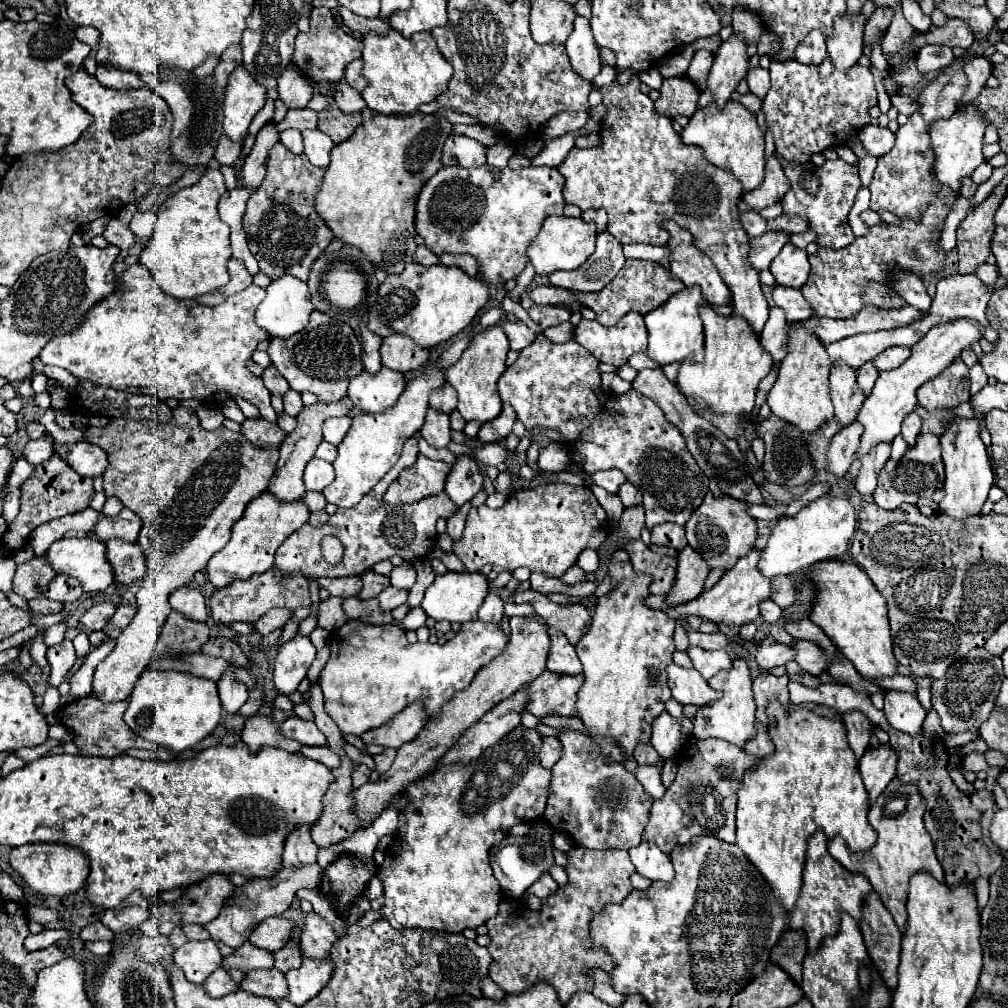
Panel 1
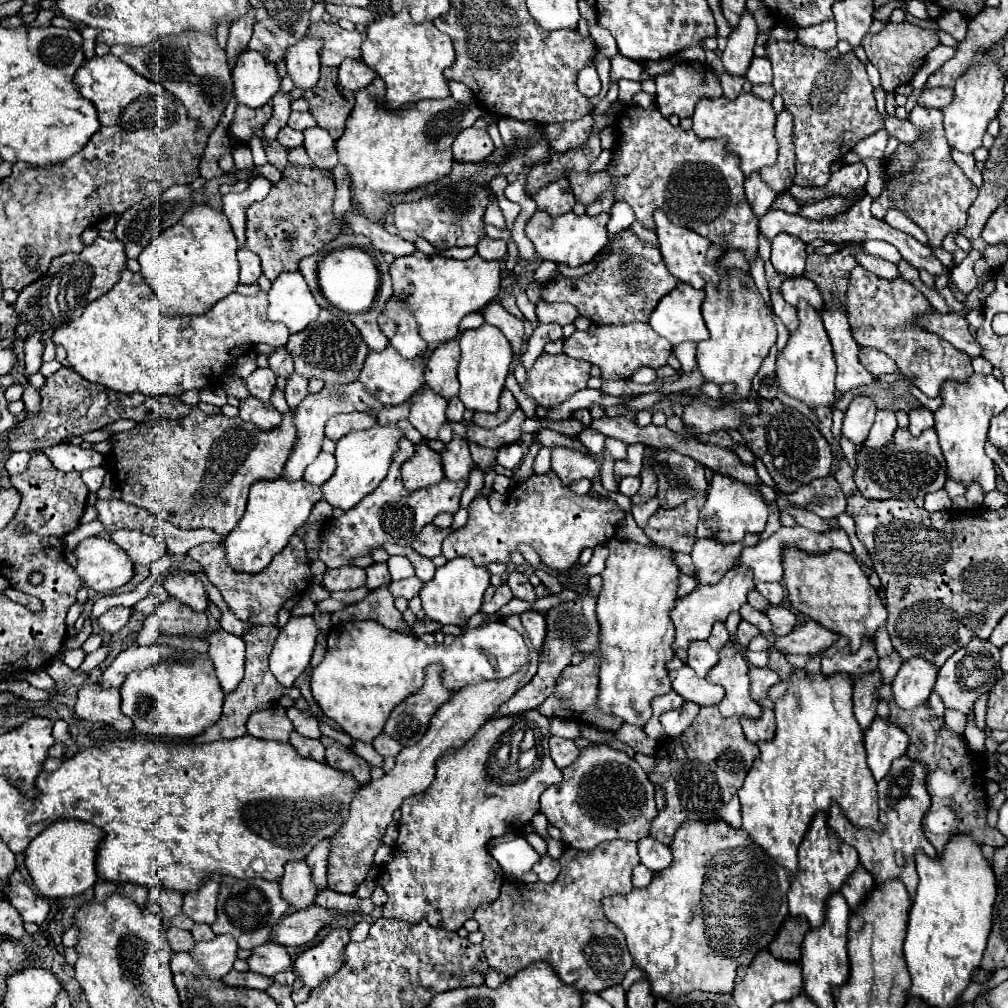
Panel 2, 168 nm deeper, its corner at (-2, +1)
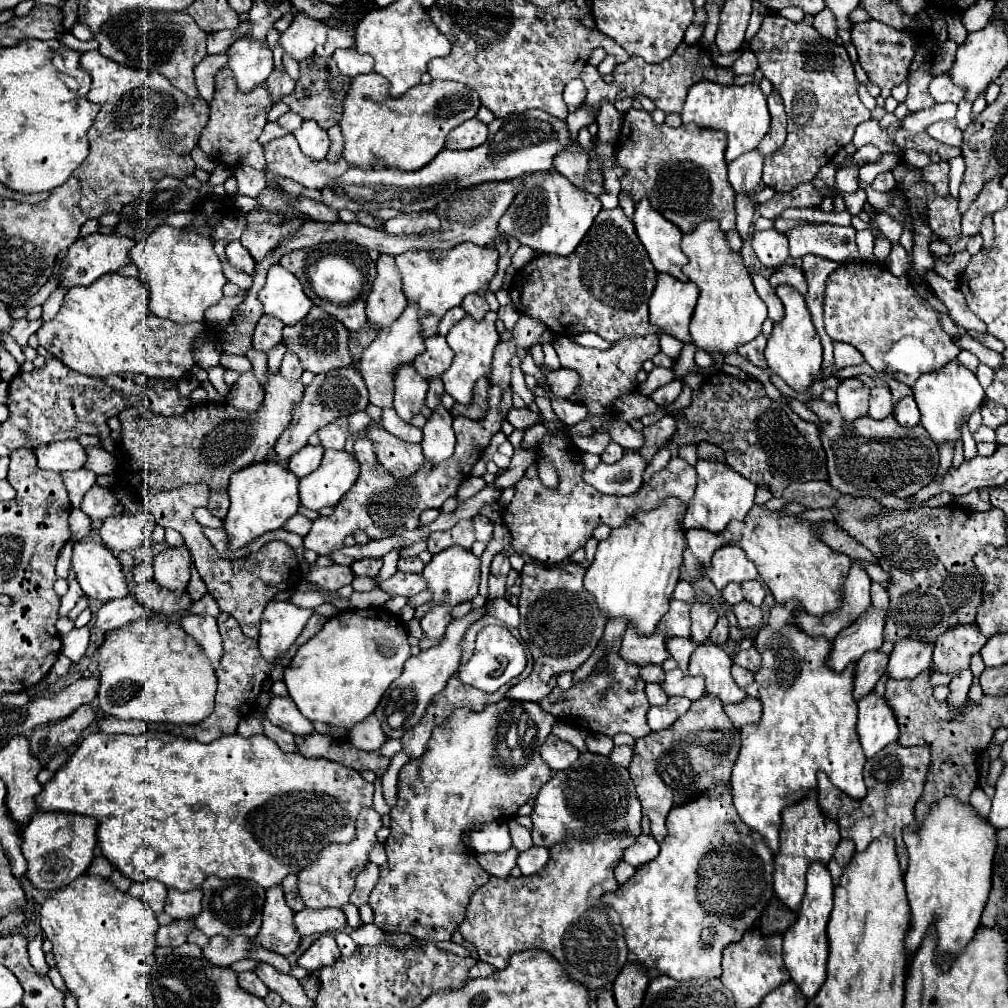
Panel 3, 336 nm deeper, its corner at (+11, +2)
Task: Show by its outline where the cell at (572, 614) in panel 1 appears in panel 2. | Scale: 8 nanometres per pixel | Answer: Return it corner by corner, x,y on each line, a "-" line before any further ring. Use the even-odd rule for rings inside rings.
512,572
508,576
508,582
510,582
510,590
516,598
520,600
526,600
526,602
534,602
536,600
536,594
534,594
534,586
520,574
520,572

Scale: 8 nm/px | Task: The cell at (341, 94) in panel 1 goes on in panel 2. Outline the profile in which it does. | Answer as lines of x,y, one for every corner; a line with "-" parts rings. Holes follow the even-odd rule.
344,60
338,68
338,80
342,88
350,92
358,92
366,88
376,78
376,72
370,72
370,68
364,62
356,60

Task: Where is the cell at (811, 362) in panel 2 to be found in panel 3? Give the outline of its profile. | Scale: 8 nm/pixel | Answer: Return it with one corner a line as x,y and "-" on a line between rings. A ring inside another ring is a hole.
779,285
775,291
785,307
785,315
779,323
773,325
771,337
767,339
767,347
765,347
765,359
771,373
779,375
791,389
805,391
813,385
813,375
821,371
821,361
823,361
821,339
811,321
811,313
805,305
805,297
799,291
795,291
795,287
791,285

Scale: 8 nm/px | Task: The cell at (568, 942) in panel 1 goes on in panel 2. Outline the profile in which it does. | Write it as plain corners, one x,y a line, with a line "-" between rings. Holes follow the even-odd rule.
610,840
598,844
594,850
566,848
560,856
560,874
552,884
512,884
504,882
500,898
492,904
484,904
474,912
474,920
480,924
484,934
482,948
486,952
490,968
502,972
504,976
514,976
536,960
544,960
560,976
560,980
580,992
602,992
604,988
616,986
624,980
626,972
632,968
632,958
624,944
624,934
606,920
600,900
604,896
628,894
632,892
632,870
640,864
636,842

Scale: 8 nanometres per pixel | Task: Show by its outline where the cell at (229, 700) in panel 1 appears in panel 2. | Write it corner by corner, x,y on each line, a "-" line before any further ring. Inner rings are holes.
222,628
212,632
208,636
208,642
210,642
208,656
214,662
220,686
222,686
224,694
230,694
238,688
238,684
244,678
244,650
246,650
246,644
240,636
228,634

